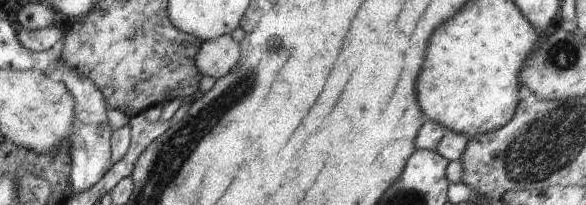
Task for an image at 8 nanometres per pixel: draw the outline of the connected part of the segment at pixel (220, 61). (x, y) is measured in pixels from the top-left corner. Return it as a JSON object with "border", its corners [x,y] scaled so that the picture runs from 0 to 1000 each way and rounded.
{"border":[[[392,166],[348,200],[333,278],[338,351],[367,390],[382,376],[406,307],[410,220]]]}

